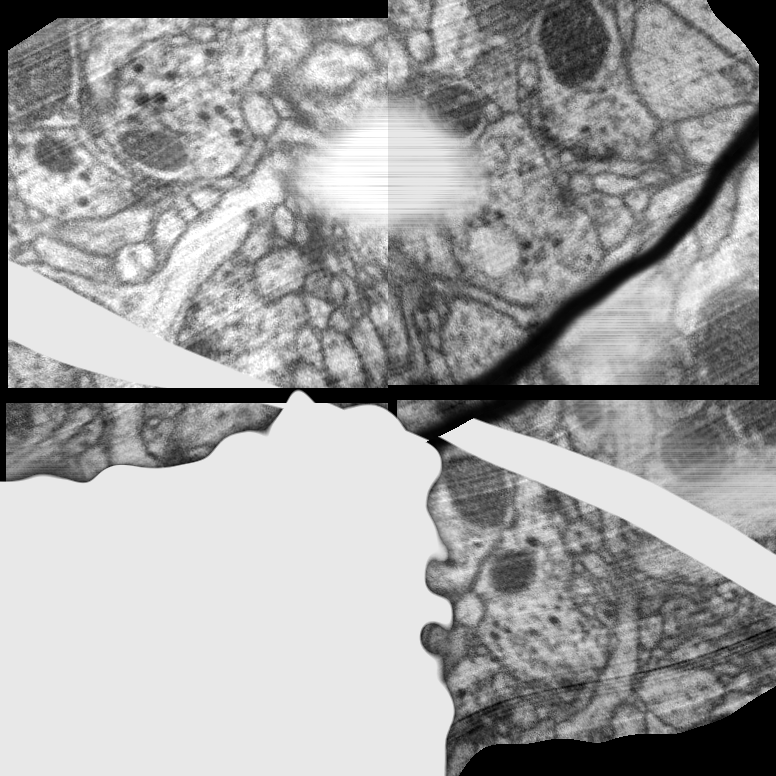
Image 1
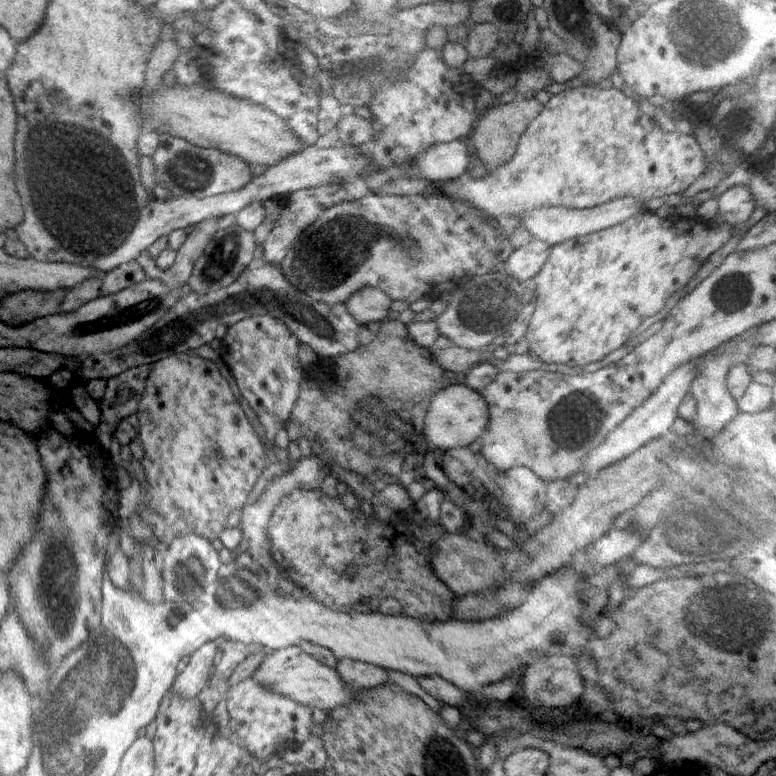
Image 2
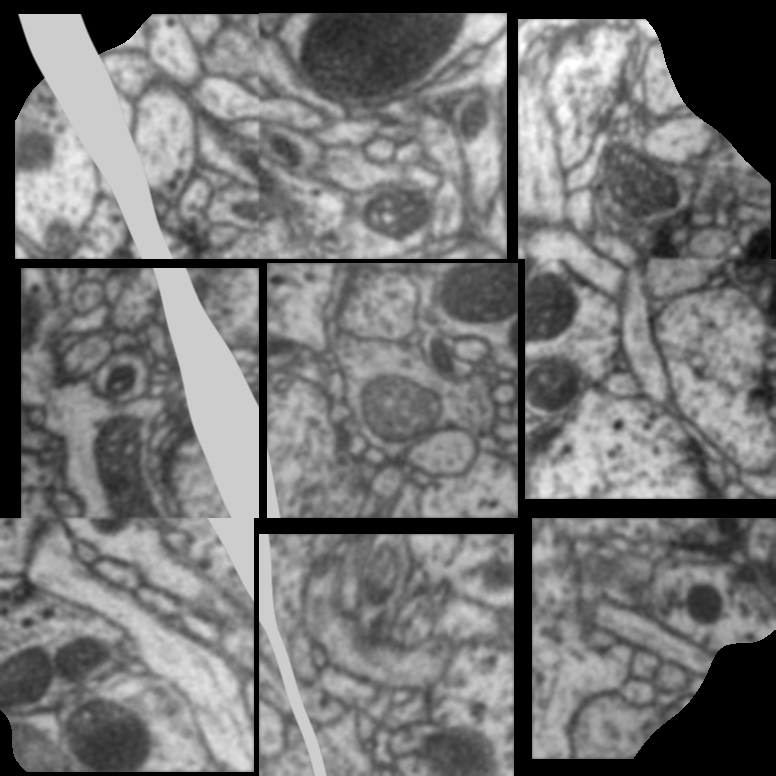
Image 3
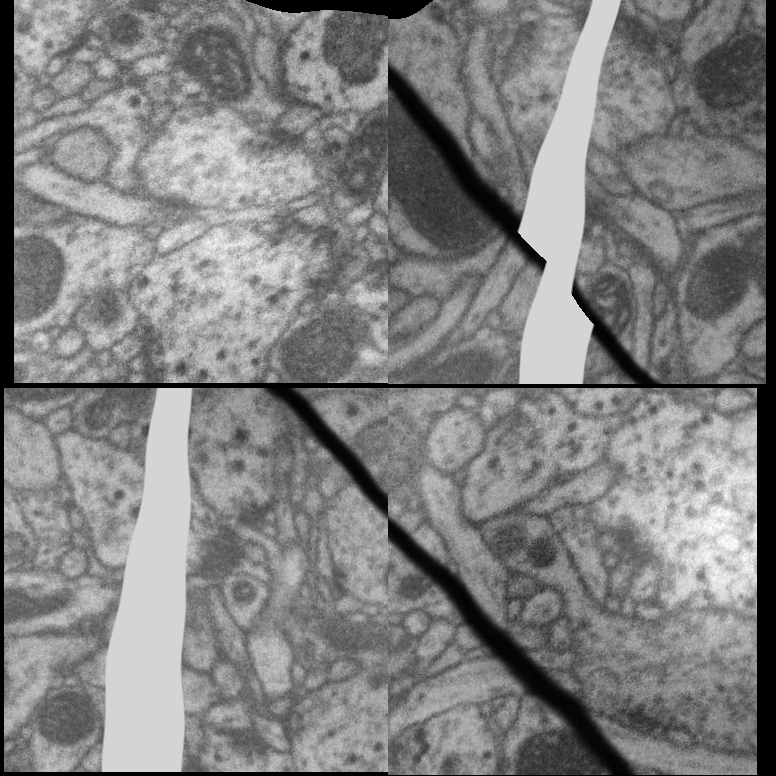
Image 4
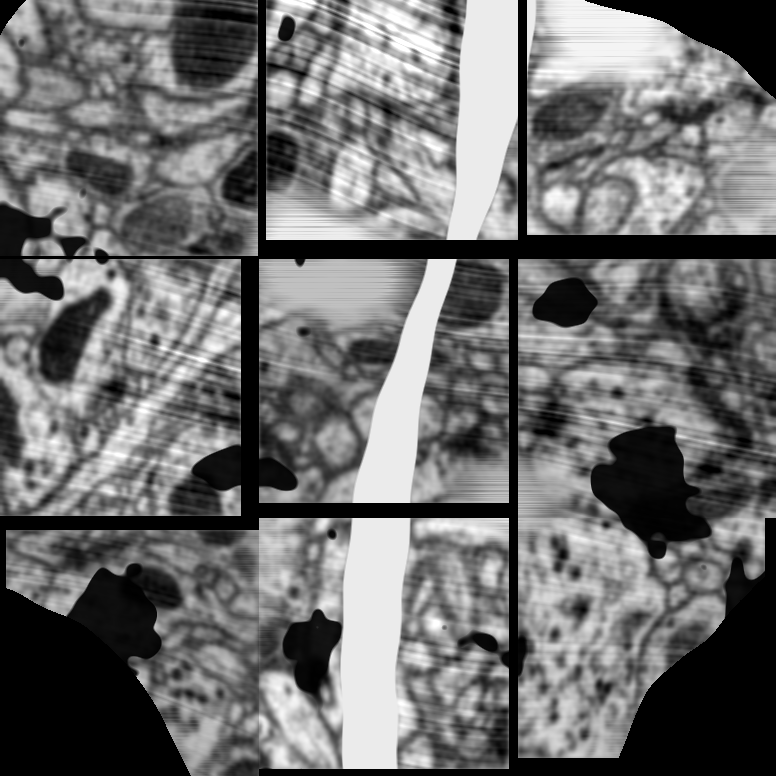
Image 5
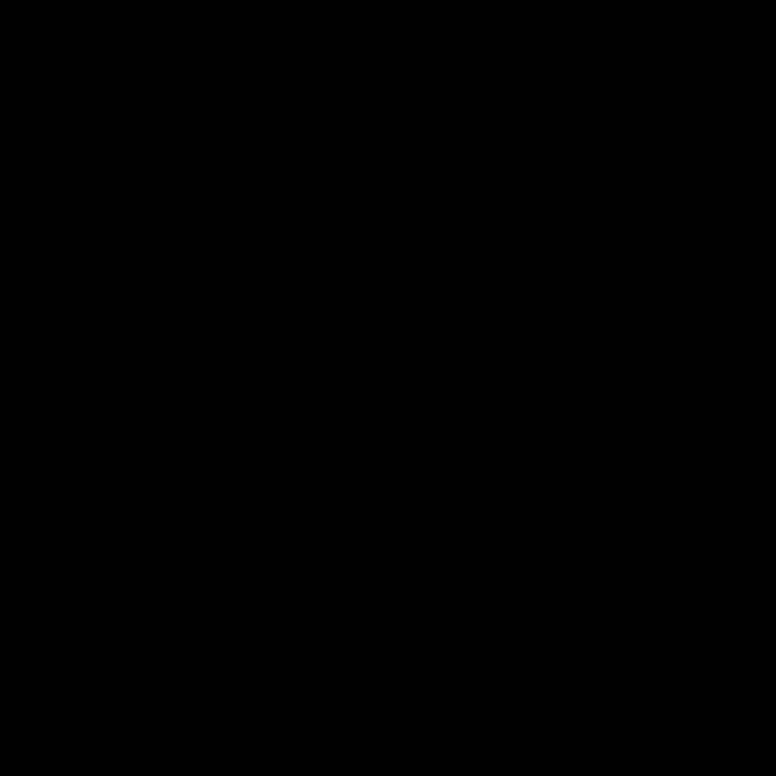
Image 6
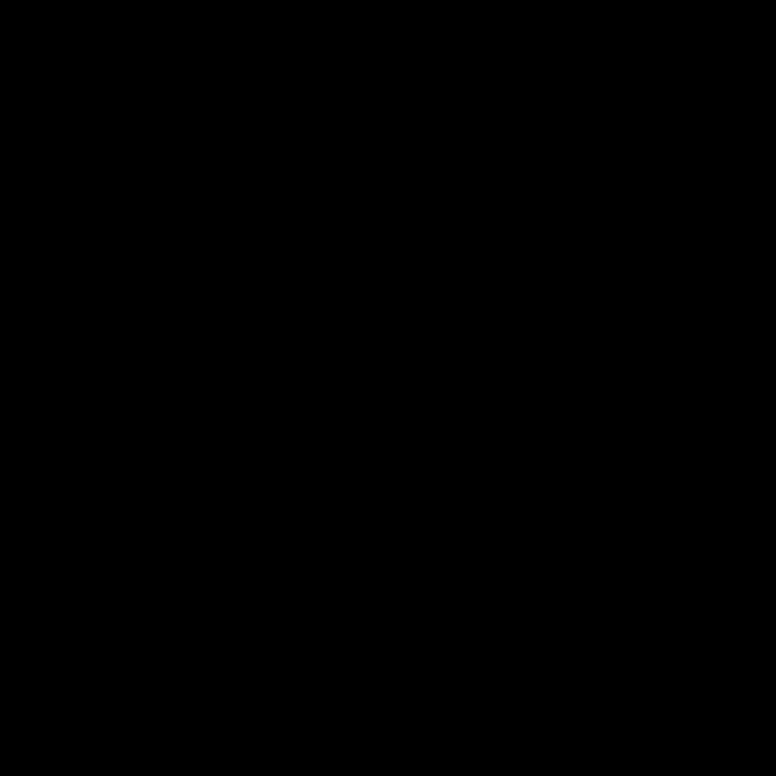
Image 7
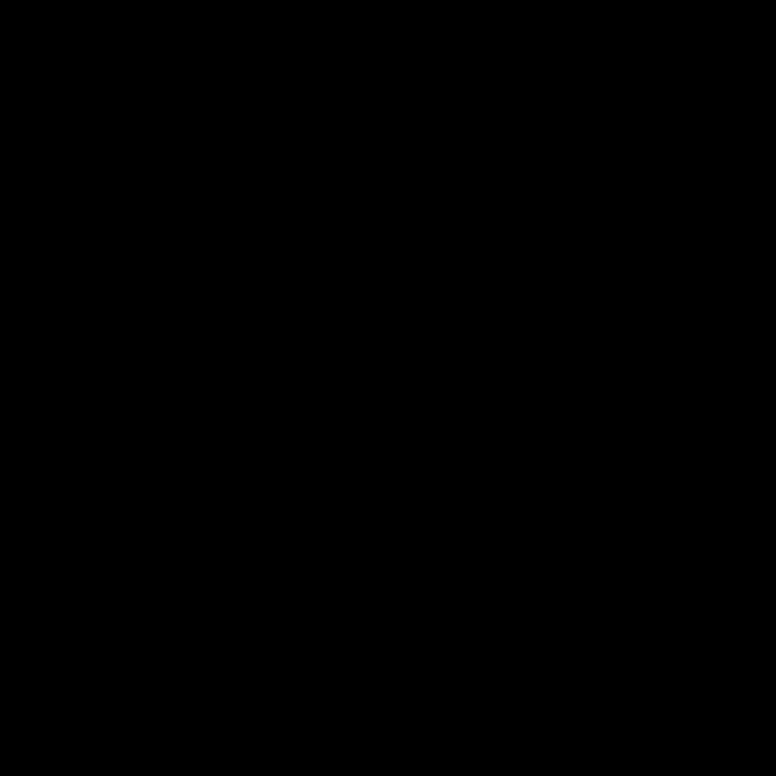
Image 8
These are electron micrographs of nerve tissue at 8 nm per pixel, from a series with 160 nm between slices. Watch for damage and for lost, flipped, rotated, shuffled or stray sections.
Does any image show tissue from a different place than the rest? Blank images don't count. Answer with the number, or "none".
none

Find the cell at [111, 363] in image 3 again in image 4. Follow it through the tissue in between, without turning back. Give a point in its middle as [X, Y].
[244, 595]

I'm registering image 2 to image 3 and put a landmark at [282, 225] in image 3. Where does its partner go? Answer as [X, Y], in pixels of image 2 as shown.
[166, 361]

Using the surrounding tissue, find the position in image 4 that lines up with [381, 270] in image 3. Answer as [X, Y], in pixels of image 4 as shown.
[648, 364]

